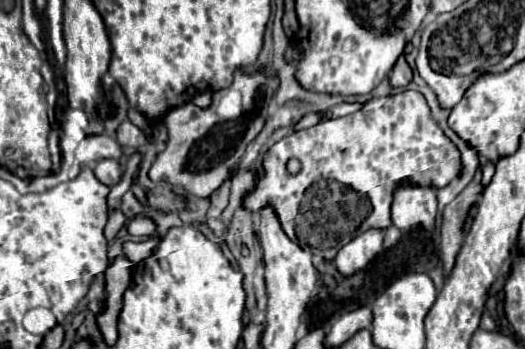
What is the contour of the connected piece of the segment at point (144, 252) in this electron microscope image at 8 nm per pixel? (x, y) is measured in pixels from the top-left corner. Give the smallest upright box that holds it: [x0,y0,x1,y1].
[123,238,161,264]

